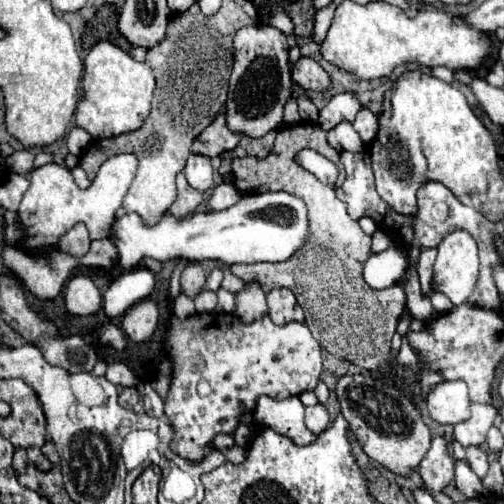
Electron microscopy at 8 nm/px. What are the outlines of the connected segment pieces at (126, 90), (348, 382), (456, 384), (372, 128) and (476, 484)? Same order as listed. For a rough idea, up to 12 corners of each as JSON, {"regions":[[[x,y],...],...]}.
{"regions":[[[111,42],[85,58],[75,122],[93,138],[139,130],[155,78]],[[341,376],[343,418],[369,458],[403,476],[431,446],[397,386]],[[463,380],[435,384],[425,404],[439,424],[471,416]],[[361,106],[353,128],[363,142],[375,140],[379,130],[377,116]],[[455,460],[455,484],[467,498],[479,498],[481,480],[465,460]]]}

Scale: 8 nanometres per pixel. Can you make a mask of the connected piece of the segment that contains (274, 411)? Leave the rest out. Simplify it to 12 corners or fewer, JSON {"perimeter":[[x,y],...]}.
{"perimeter":[[259,396],[259,424],[289,436],[299,446],[315,440],[303,422],[297,396]]}

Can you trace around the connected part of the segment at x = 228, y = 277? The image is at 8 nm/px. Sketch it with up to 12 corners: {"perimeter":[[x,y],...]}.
{"perimeter":[[227,266],[223,268],[225,280],[221,288],[233,292],[241,292],[245,288],[245,282],[231,274]]}

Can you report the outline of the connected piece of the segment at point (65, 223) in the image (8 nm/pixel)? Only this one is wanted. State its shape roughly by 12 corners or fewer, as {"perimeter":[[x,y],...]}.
{"perimeter":[[105,160],[81,190],[69,168],[35,168],[19,208],[23,250],[53,250],[79,222],[102,239],[139,160]]}

